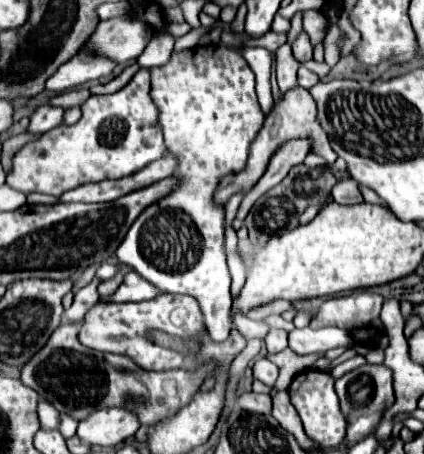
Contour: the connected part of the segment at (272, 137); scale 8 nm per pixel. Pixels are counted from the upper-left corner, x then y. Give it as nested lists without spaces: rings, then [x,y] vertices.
[[[294,86],[290,88],[286,94],[282,94],[280,102],[274,102],[272,110],[268,112],[258,136],[254,138],[252,142],[252,150],[250,150],[250,156],[248,156],[248,166],[244,166],[244,170],[240,174],[228,174],[224,178],[220,178],[218,182],[218,188],[214,192],[214,200],[218,206],[224,206],[234,194],[238,192],[248,192],[258,180],[260,176],[264,174],[272,154],[288,140],[294,140],[294,138],[308,138],[312,144],[310,144],[310,152],[322,156],[326,162],[334,162],[336,160],[336,152],[332,152],[330,148],[330,142],[328,142],[328,136],[324,136],[324,130],[320,130],[320,124],[316,122],[316,102],[312,100],[310,92],[302,86]]]

